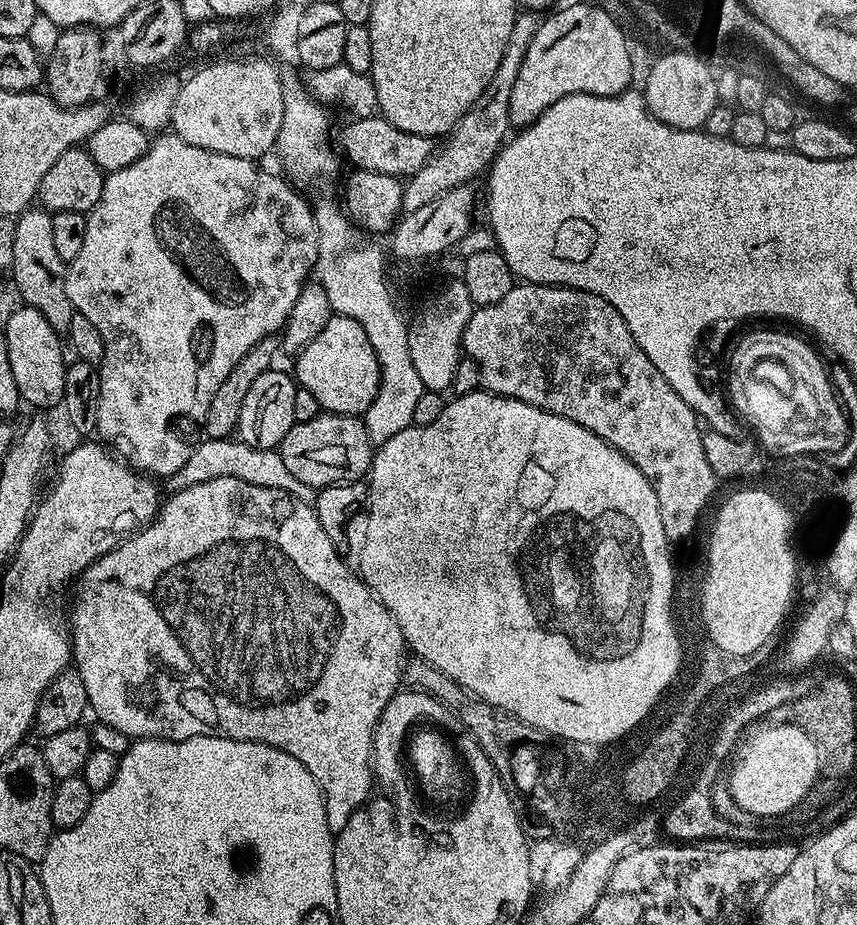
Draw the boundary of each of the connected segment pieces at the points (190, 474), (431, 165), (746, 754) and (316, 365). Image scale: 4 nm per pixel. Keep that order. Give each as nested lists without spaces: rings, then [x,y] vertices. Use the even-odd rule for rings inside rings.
[[[239,438],[226,440],[201,439],[193,447],[186,466],[178,473],[179,479],[184,484],[197,484],[198,482],[210,482],[210,478],[238,478],[247,484],[254,486],[266,486],[274,490],[286,490],[298,502],[312,504],[316,499],[317,489],[306,486],[290,474],[286,462],[282,462],[279,451],[274,448],[255,448],[246,446]]]
[[[517,11],[514,30],[510,30],[510,42],[506,46],[506,54],[502,54],[502,62],[498,62],[498,70],[494,70],[490,86],[482,90],[474,106],[470,106],[470,110],[462,114],[462,118],[453,126],[451,132],[443,137],[444,145],[441,148],[439,145],[438,151],[429,159],[428,164],[403,181],[400,206],[404,212],[419,210],[422,206],[434,202],[444,192],[449,192],[460,184],[468,184],[480,171],[481,175],[500,153],[510,136],[508,107],[512,83],[516,80],[516,72],[520,69],[520,59],[524,57],[528,43],[534,38],[540,22],[541,17],[535,12]]]
[[[769,723],[767,727],[757,727],[755,729],[757,732],[748,741],[745,739],[739,745],[738,751],[730,764],[732,773],[727,773],[726,783],[732,791],[734,800],[738,802],[738,806],[742,810],[748,810],[751,814],[756,815],[783,817],[785,814],[790,813],[792,809],[800,806],[804,796],[816,784],[816,781],[821,778],[820,754],[822,755],[822,752],[817,742],[796,725]]]
[[[333,315],[330,322],[295,357],[294,379],[301,388],[318,398],[321,409],[334,416],[363,417],[380,389],[380,367],[366,330],[354,318]]]

